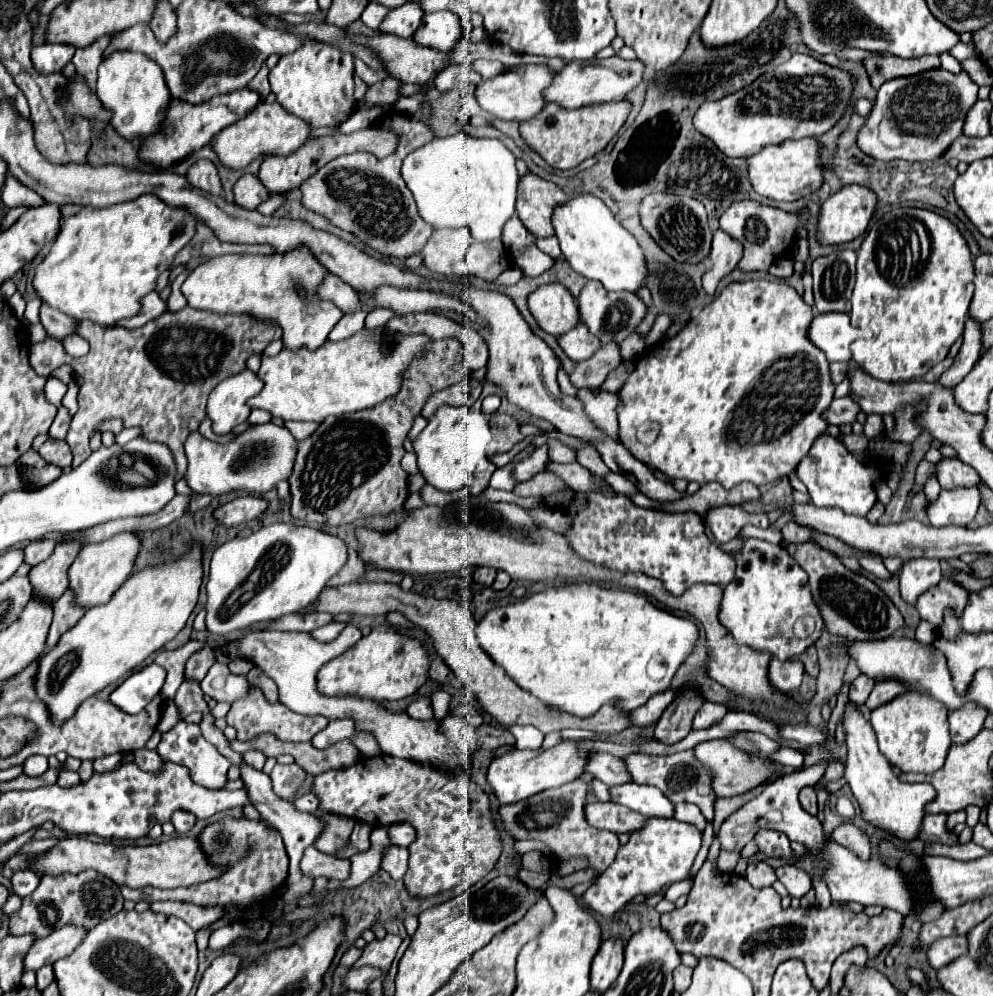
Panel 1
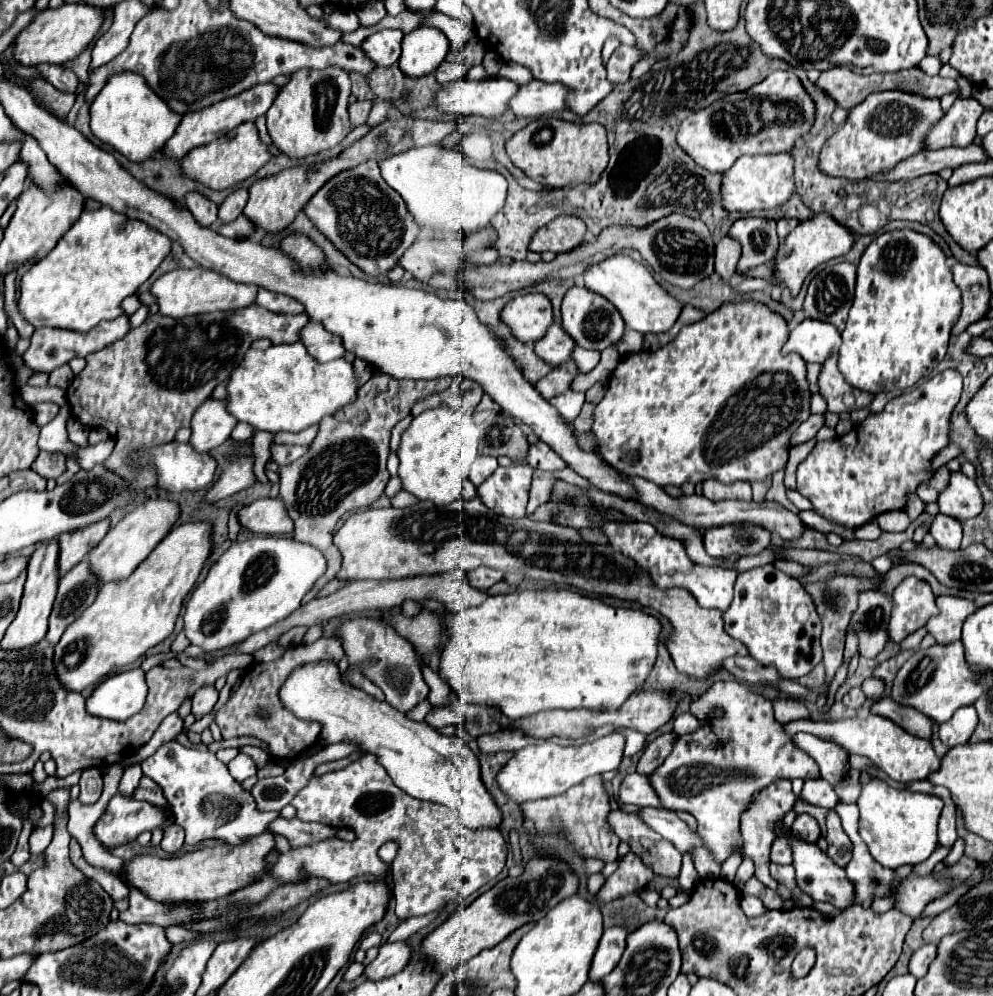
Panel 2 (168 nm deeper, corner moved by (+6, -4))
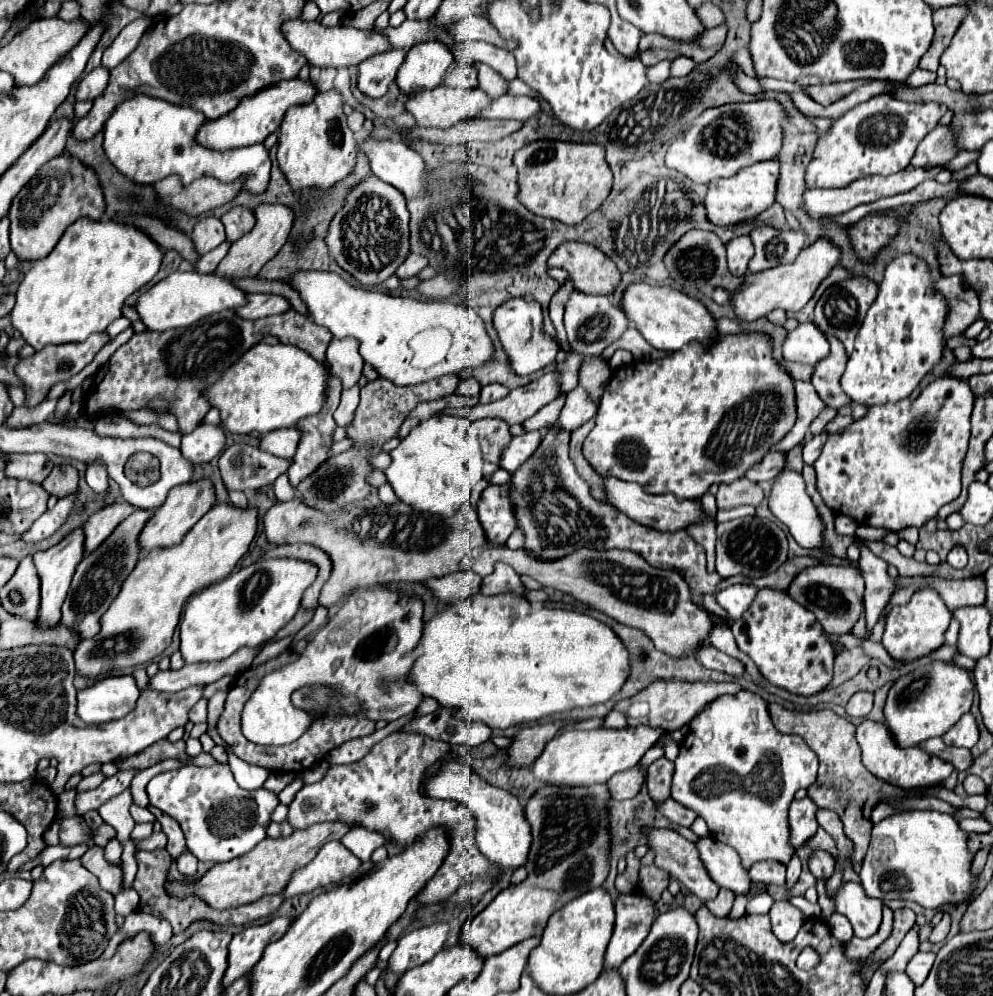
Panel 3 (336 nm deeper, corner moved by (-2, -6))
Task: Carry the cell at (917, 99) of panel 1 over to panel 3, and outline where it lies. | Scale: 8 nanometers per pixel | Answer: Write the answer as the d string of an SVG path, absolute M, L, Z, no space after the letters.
M889 95L873 97L855 105L835 119L825 131L813 151L813 159L805 171L805 183L809 189L841 189L849 183L869 175L893 175L903 171L919 141L937 127L937 121L945 115L947 107L939 103L907 103Z

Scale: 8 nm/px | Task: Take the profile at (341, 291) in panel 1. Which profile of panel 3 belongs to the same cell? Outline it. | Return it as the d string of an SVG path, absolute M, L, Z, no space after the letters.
M247 293L247 305L239 307L235 313L243 319L261 319L269 315L279 315L291 309L289 301L281 295L267 295L267 293Z

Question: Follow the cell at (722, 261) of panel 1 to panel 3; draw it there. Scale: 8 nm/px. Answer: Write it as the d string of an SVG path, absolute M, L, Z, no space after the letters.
M749 235L733 237L727 243L727 261L729 261L729 271L737 277L747 273L747 263L753 257L753 243Z

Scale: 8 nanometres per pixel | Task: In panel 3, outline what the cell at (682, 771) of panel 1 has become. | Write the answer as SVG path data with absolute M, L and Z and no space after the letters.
M739 691L735 697L719 697L689 723L689 735L681 743L679 757L675 759L675 775L671 797L687 809L693 809L709 825L711 835L733 847L747 869L755 861L773 859L783 865L791 861L795 849L789 843L789 805L799 789L807 789L815 783L819 759L799 735L783 735L773 729L767 713L767 703L751 691Z

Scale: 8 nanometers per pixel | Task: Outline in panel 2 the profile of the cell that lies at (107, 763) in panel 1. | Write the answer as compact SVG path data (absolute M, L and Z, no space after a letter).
M85 769L81 773L81 795L79 795L79 801L81 803L95 803L99 797L101 797L101 791L103 791L103 775L99 769Z

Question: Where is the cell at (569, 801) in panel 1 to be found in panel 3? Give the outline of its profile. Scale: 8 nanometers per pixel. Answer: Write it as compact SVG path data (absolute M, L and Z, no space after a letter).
M641 765L633 767L629 771L623 771L623 773L615 775L615 777L611 777L611 781L607 781L611 797L621 800L623 793L626 796L631 795L631 797L635 797L639 793L639 785L645 781L645 777L647 777L647 769L641 767Z

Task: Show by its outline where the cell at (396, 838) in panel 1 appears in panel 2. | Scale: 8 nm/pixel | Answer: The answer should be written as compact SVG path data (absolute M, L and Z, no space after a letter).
M387 841L381 849L379 849L379 857L387 863L391 863L395 857L397 857L397 851L399 851L399 845L395 841Z

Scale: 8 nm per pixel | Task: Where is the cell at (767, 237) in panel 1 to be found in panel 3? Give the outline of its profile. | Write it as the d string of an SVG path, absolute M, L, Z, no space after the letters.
M757 227L751 231L751 241L755 245L755 255L749 261L749 271L757 273L795 261L799 251L805 247L805 233Z

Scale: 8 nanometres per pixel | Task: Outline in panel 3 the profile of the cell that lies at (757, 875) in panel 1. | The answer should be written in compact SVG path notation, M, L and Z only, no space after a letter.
M775 901L769 911L769 917L771 917L771 931L783 943L793 941L795 933L799 933L801 925L805 923L805 915L789 901Z

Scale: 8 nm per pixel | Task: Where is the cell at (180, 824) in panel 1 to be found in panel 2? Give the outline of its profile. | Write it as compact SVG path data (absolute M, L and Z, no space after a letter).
M171 823L165 827L165 837L161 841L161 849L165 849L167 853L179 851L183 847L183 841L185 841L183 827L179 827L177 823Z

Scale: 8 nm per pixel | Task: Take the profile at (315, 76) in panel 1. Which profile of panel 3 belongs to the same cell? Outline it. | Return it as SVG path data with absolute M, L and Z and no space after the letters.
M337 91L317 93L313 103L303 107L291 107L283 119L279 131L277 163L293 193L305 189L329 191L335 183L351 175L355 167L355 135L345 123L341 95Z

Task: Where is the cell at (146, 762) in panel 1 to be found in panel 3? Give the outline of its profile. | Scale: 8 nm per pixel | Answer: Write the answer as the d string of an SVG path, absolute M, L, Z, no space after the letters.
M149 807L149 811L163 825L163 833L167 835L167 851L171 853L171 857L177 859L179 855L183 855L187 851L187 845L185 845L185 837L181 833L179 825L175 825L175 821L171 821L167 817L167 813L159 813L159 809L155 809L155 807Z

